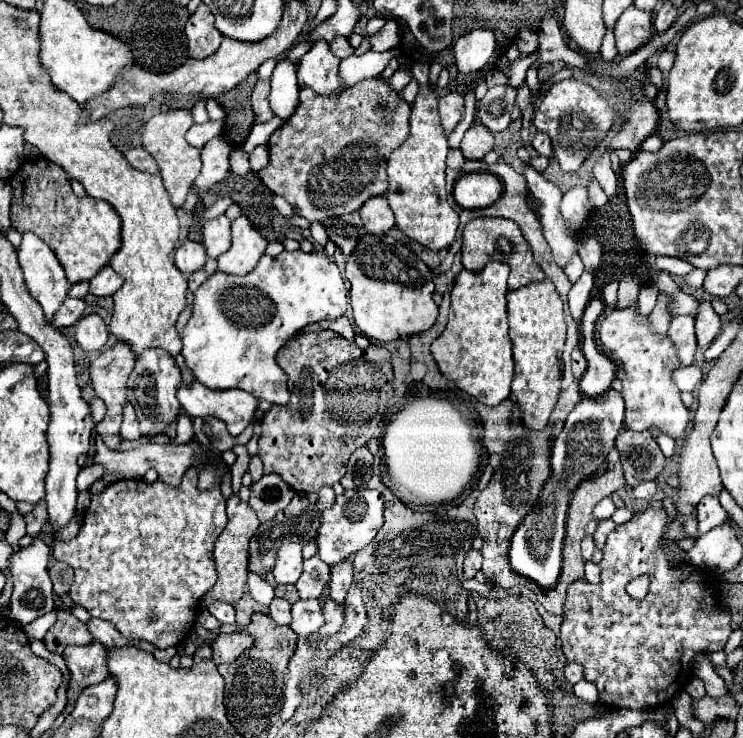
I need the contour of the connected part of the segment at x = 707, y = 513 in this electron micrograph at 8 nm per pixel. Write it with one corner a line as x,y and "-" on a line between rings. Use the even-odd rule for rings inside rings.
705,497
697,505
697,523
699,523
699,535
711,531
713,527
721,525
727,519
725,509
721,507
717,497

